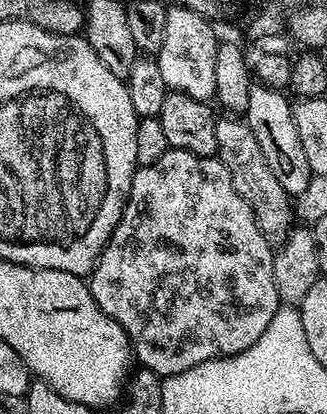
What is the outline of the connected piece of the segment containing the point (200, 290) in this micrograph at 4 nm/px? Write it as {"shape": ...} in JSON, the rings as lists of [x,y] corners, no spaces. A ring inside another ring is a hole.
{"shape":[[[169,148],[166,154],[162,154],[162,158],[158,158],[158,162],[145,168],[137,167],[132,176],[130,194],[122,218],[112,231],[100,259],[96,261],[87,286],[92,291],[96,305],[110,318],[114,318],[114,322],[118,322],[118,326],[122,326],[122,330],[128,335],[135,359],[137,356],[143,367],[154,370],[162,378],[167,378],[174,374],[182,374],[207,360],[236,356],[239,352],[245,352],[250,346],[254,346],[254,342],[258,342],[258,338],[266,334],[266,326],[270,326],[274,314],[282,307],[280,295],[274,286],[273,255],[273,245],[268,244],[266,238],[262,238],[262,230],[258,230],[258,222],[250,206],[244,201],[242,194],[234,190],[234,182],[230,178],[227,166],[216,156],[199,156],[186,150]]]}

